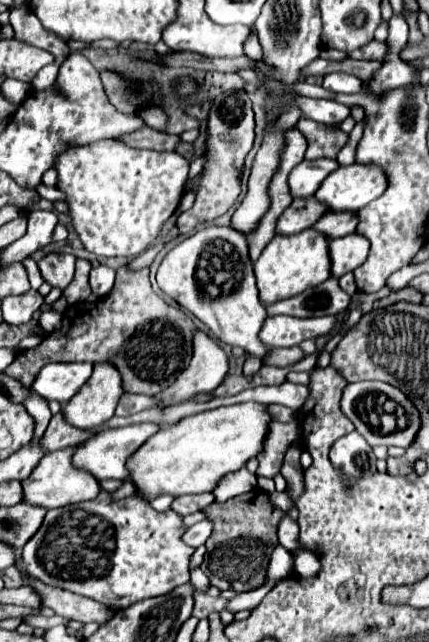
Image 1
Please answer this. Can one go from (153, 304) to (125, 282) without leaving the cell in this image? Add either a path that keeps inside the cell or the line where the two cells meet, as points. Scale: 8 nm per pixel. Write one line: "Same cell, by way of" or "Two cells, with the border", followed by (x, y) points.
Same cell, by way of (139, 293)

